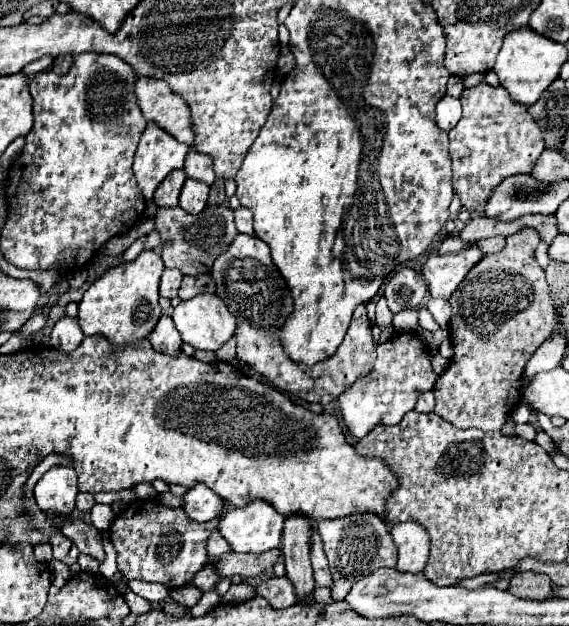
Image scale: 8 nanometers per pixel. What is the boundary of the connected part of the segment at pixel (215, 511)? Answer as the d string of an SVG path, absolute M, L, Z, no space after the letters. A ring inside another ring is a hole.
M197 484L193 486L185 496L185 514L195 520L195 522L209 522L213 518L223 516L225 512L225 500L221 500L221 496L217 496L213 490L209 490L205 484Z

